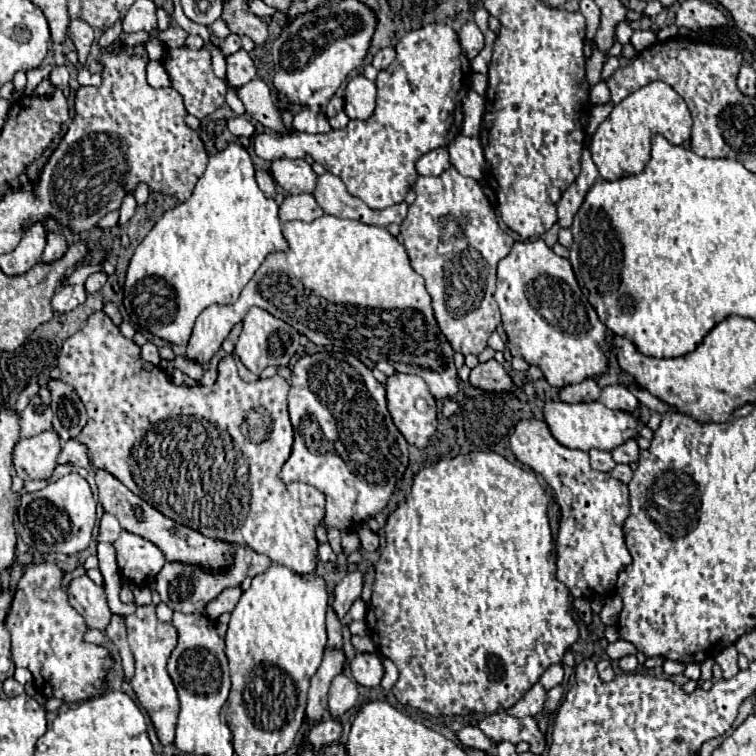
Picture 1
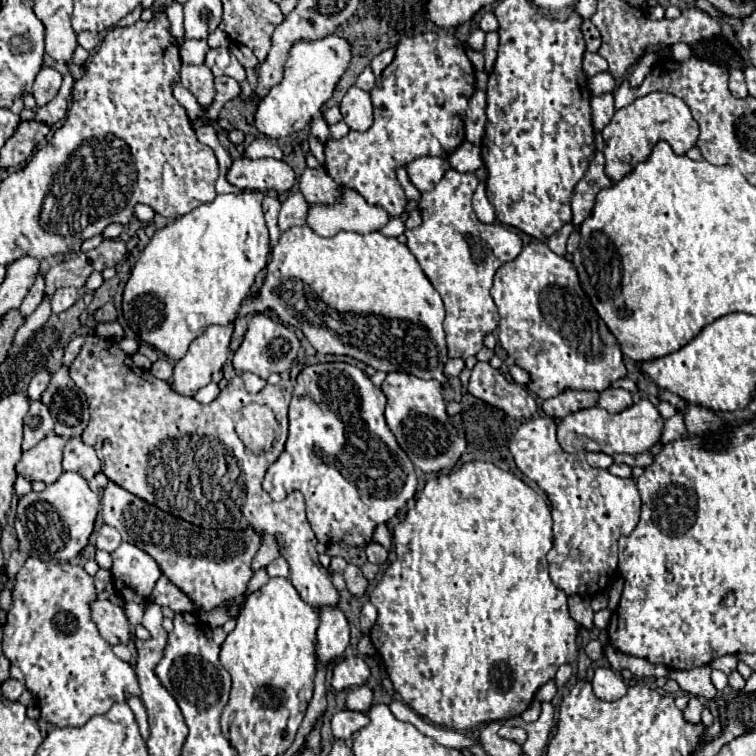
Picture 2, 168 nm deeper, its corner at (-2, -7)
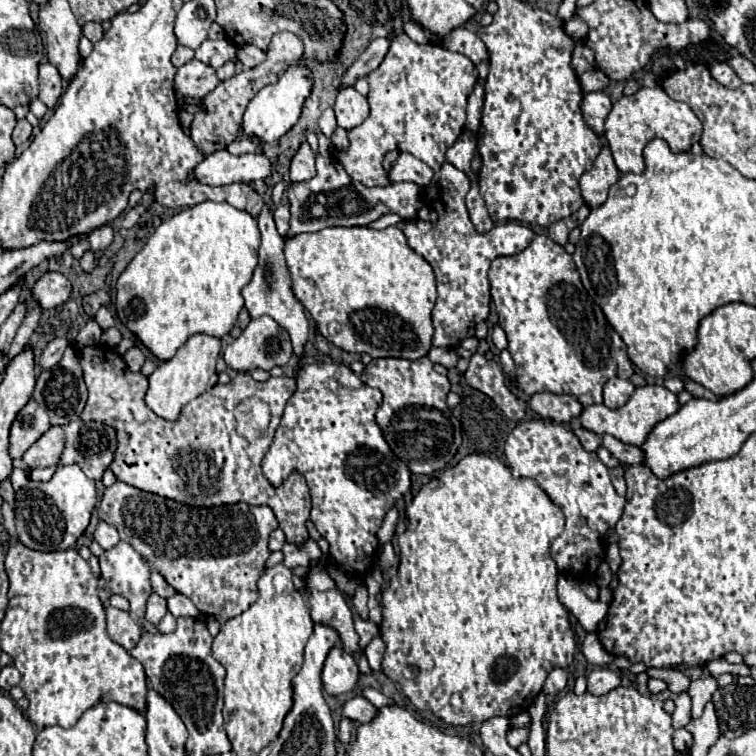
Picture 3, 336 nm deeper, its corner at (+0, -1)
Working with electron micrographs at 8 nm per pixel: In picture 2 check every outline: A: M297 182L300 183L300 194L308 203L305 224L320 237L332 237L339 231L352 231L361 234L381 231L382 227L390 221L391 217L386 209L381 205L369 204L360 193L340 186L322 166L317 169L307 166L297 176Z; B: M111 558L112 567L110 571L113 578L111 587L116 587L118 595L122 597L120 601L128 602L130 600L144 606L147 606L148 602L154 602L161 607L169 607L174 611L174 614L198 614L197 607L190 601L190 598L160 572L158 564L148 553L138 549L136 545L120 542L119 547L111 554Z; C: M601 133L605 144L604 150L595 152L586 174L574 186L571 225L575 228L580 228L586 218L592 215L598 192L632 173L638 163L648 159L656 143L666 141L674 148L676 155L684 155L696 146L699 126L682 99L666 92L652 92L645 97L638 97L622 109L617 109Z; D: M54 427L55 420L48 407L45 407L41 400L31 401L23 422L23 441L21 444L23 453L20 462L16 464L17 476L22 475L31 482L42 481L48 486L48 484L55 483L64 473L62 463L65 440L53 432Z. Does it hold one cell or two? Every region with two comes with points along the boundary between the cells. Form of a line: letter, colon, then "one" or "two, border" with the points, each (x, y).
A: two, border (341, 186), (339, 196), (332, 202), (308, 203)
B: two, border (162, 574), (155, 581), (149, 601)
C: two, border (603, 151), (605, 173), (613, 181)
D: two, border (53, 432), (38, 442), (23, 452)

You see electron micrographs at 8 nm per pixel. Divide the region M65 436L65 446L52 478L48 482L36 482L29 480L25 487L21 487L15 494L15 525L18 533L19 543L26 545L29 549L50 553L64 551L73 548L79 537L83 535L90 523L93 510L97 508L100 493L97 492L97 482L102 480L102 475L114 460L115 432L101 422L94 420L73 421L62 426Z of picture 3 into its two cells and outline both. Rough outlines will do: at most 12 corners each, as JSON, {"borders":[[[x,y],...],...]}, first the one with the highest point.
{"borders":[[[94,420],[62,426],[61,465],[99,482],[114,460],[115,432]],[[59,463],[15,494],[19,543],[73,548],[98,506],[97,482]]]}

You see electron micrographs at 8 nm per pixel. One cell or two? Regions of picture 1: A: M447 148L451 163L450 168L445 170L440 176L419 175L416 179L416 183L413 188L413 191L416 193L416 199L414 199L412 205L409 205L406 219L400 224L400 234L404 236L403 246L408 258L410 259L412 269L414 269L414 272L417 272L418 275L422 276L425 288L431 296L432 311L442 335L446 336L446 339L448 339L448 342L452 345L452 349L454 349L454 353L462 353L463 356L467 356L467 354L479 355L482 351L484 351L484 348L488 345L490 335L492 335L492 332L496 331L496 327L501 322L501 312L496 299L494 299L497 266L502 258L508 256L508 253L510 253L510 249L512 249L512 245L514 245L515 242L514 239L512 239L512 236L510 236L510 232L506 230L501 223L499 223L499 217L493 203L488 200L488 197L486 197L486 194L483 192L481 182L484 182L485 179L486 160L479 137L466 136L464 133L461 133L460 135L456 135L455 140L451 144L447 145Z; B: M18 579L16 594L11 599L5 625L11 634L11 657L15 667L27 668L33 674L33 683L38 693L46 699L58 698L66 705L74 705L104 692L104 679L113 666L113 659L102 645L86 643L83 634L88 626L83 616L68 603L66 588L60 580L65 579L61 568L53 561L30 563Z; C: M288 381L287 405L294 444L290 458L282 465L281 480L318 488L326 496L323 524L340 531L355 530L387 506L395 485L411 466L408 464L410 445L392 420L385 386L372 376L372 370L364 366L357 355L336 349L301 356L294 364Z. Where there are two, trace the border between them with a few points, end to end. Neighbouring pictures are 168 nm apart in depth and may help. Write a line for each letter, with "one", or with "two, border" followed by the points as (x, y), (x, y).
A: two, border (451, 166), (463, 175), (473, 177), (480, 182)
B: one
C: one

